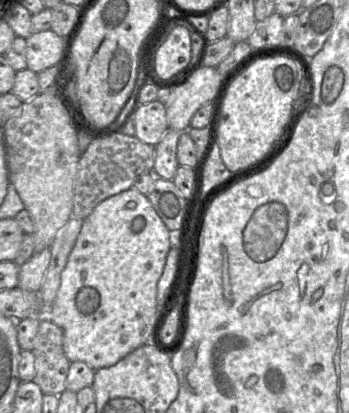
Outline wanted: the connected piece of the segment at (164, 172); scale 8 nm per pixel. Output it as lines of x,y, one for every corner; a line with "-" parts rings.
169,129
161,141
155,146
155,162
153,174
156,178
173,180
179,167
177,146
180,132

